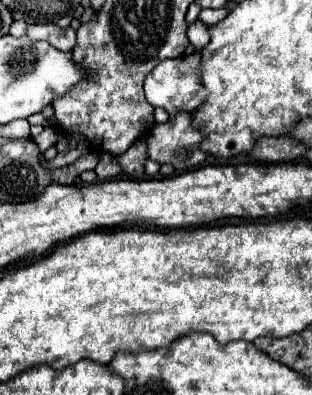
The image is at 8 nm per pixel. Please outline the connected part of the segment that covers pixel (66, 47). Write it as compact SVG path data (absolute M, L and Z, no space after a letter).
M44 23L44 25L28 25L26 35L32 41L48 41L52 47L60 51L70 51L76 45L76 31L72 27L60 29L54 23Z

